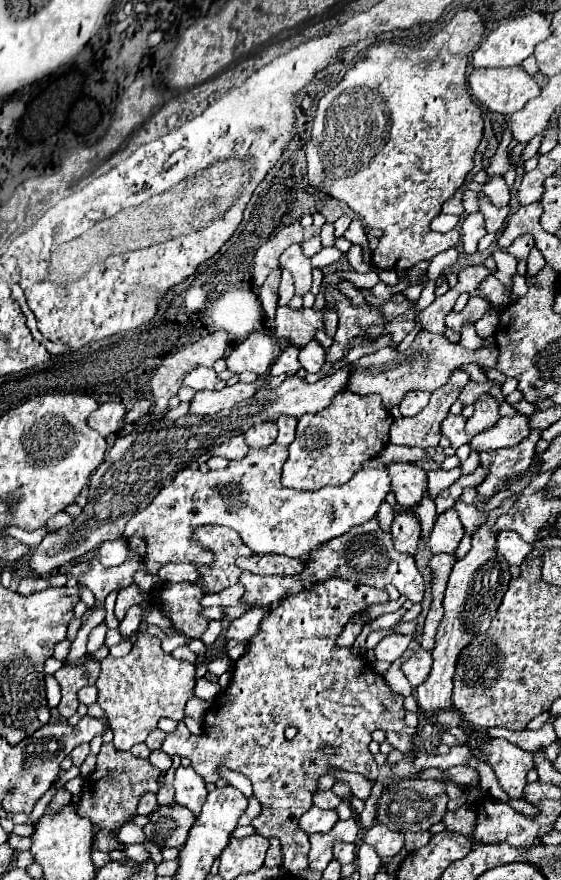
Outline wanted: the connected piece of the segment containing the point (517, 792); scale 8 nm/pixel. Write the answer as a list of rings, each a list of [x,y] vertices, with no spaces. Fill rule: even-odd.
[[[491,738],[487,742],[487,764],[493,768],[501,788],[509,794],[509,798],[523,800],[527,772],[533,766],[531,752],[503,738]]]

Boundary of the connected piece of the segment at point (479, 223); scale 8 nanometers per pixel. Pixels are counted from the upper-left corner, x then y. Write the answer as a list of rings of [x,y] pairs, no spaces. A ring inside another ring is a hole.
[[[475,212],[475,214],[469,214],[463,224],[461,224],[461,242],[463,242],[463,250],[467,254],[473,254],[477,252],[477,242],[479,238],[485,236],[485,224],[483,224],[483,214],[481,212]]]

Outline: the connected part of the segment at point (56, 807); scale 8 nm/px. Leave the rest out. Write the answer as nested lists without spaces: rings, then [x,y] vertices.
[[[60,789],[48,804],[45,813],[53,814],[53,812],[58,812],[65,804],[70,803],[71,798],[72,796],[69,791]]]

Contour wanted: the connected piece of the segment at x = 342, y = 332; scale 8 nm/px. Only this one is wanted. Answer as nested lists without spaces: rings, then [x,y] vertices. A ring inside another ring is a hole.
[[[329,286],[325,290],[325,300],[339,310],[339,328],[333,336],[333,346],[327,352],[329,362],[337,362],[347,352],[347,342],[355,336],[365,336],[365,326],[379,322],[381,316],[373,308],[353,308],[347,302],[347,296],[339,292],[337,286]]]

